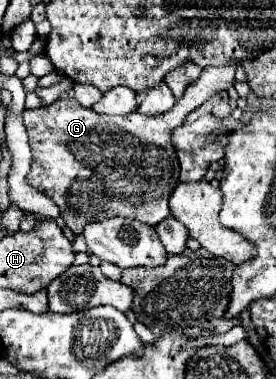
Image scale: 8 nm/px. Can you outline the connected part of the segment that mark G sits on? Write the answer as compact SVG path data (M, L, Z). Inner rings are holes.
M230 62L230 64L224 64L224 66L208 66L208 68L204 68L202 74L200 74L200 78L194 80L194 82L184 90L182 98L172 106L172 110L168 110L166 114L158 114L158 116L144 116L144 114L140 114L138 110L134 110L134 112L130 112L130 114L124 114L124 116L102 116L102 114L92 112L90 108L80 106L74 98L60 98L60 100L56 100L56 102L50 104L50 106L42 106L42 108L36 108L36 110L24 110L24 126L26 126L26 130L28 130L30 148L32 148L32 166L30 166L30 172L28 172L28 176L26 176L28 184L34 186L36 190L48 194L48 196L54 200L54 204L60 208L62 218L64 218L64 222L66 222L68 226L72 224L72 220L74 220L74 226L76 226L76 220L78 220L78 222L82 222L82 220L88 222L88 220L112 218L112 216L124 216L124 218L140 220L140 222L144 222L144 224L148 224L148 226L156 226L158 222L162 222L164 218L170 216L168 198L170 198L172 190L176 188L178 172L180 172L176 152L174 152L174 148L172 148L172 144L170 144L170 132L172 132L176 126L182 124L182 120L186 118L186 114L190 114L194 108L198 108L202 102L206 102L212 94L216 94L216 92L220 92L220 90L226 90L226 88L234 82L234 72L236 72L236 68L238 68L238 62Z

